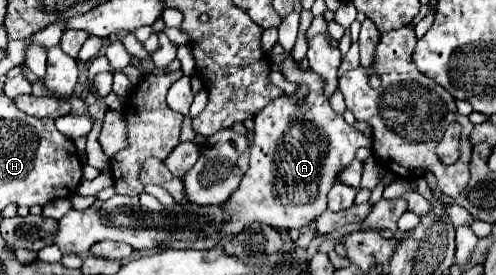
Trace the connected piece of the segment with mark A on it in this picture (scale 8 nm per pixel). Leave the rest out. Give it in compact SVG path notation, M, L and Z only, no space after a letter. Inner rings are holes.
M292 58L280 64L286 80L306 84L310 94L300 106L288 96L270 102L254 118L254 144L250 148L250 170L244 174L238 190L226 200L230 218L214 238L194 242L166 242L170 248L214 248L226 236L234 236L250 222L264 222L274 228L300 228L316 220L326 210L326 194L336 182L336 174L346 168L360 146L372 148L372 138L346 124L342 114L334 112L326 94L322 94L322 78L304 72Z

